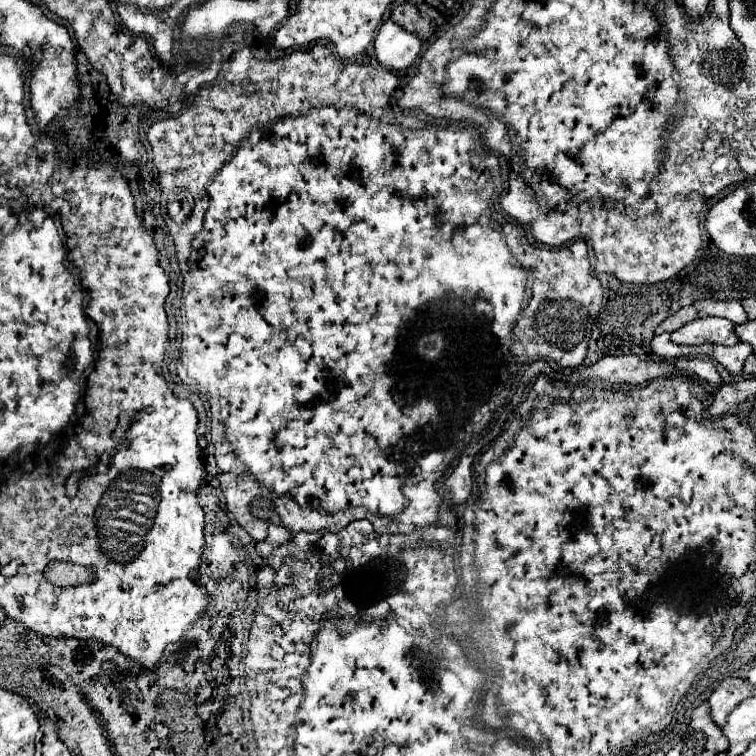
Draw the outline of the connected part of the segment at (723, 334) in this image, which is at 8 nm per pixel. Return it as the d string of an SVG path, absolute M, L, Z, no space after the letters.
M696 318L690 324L674 330L672 334L674 344L724 344L732 346L738 342L734 334L734 324L726 318Z

